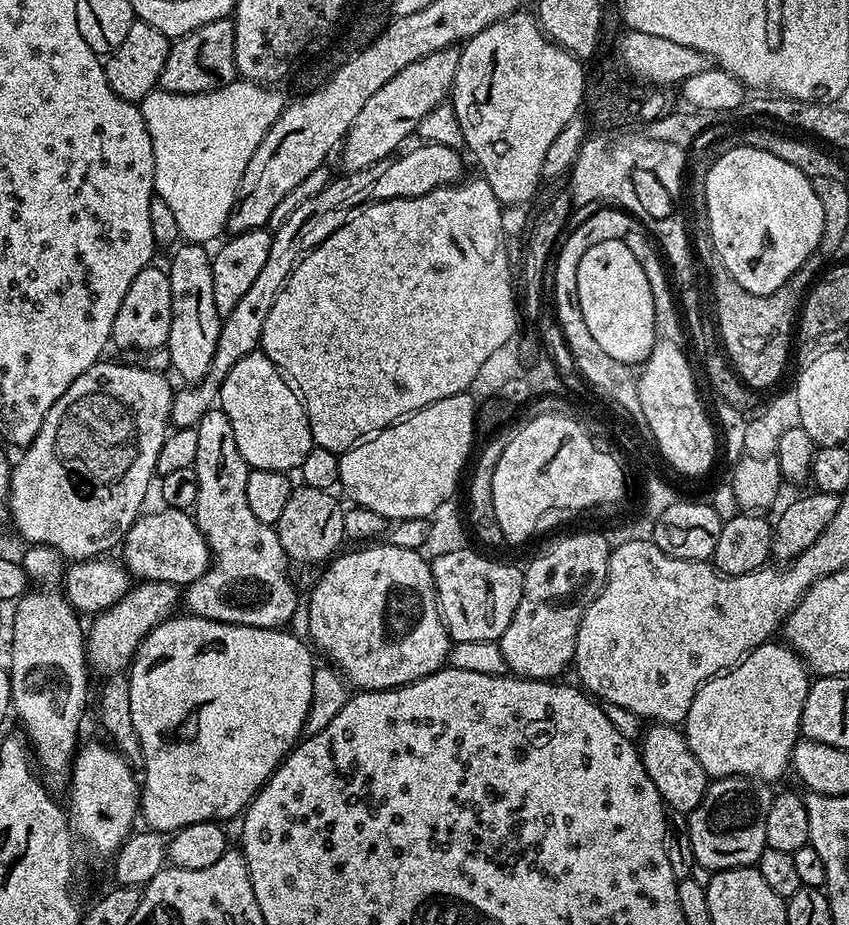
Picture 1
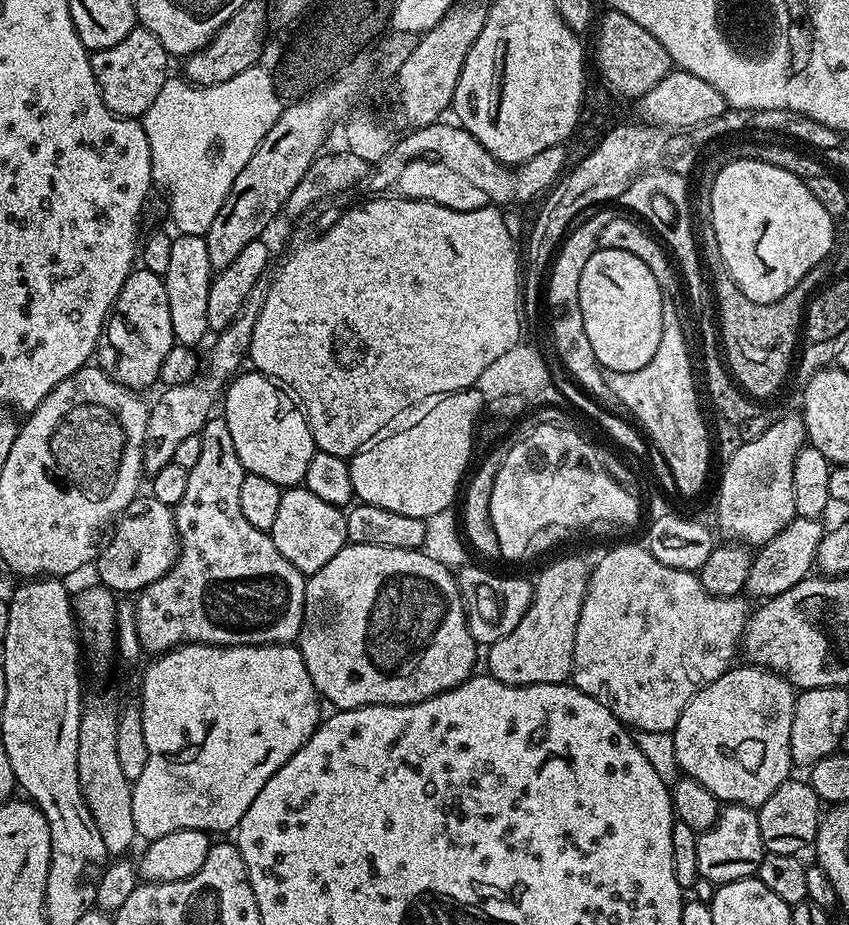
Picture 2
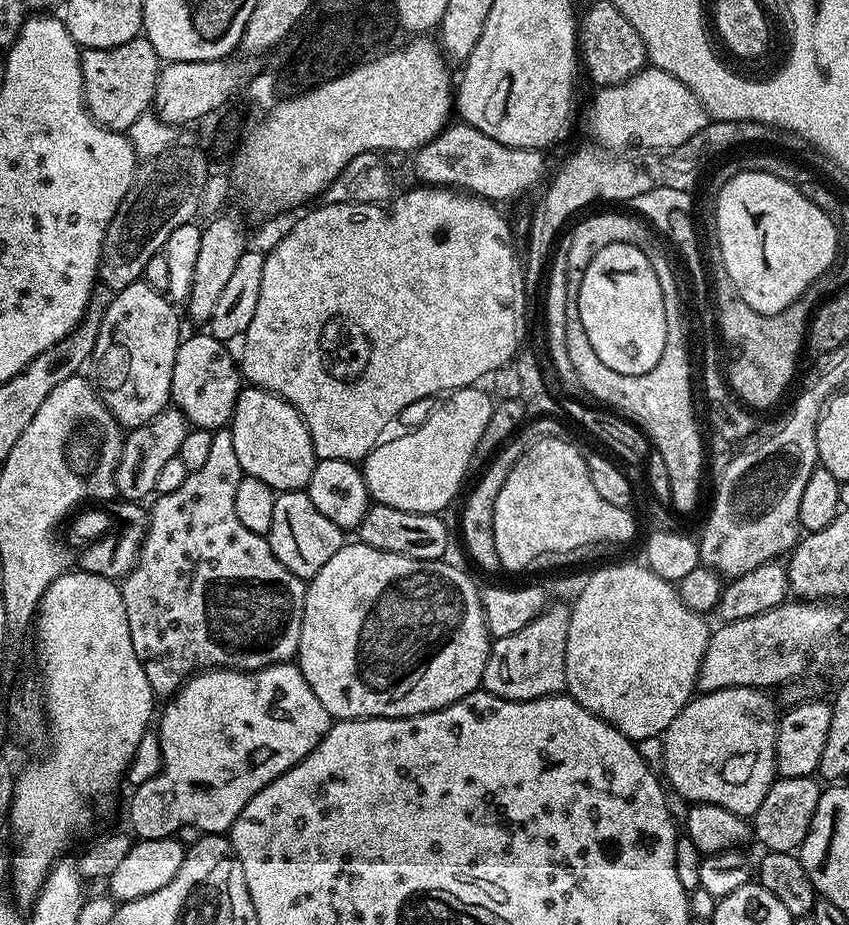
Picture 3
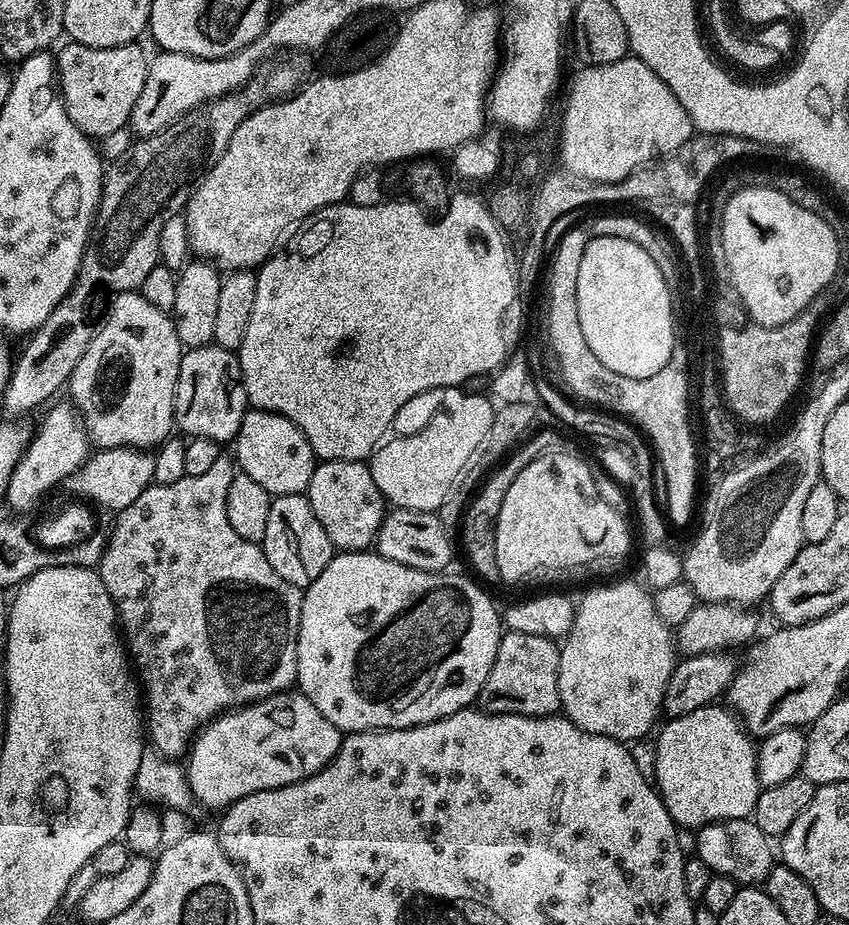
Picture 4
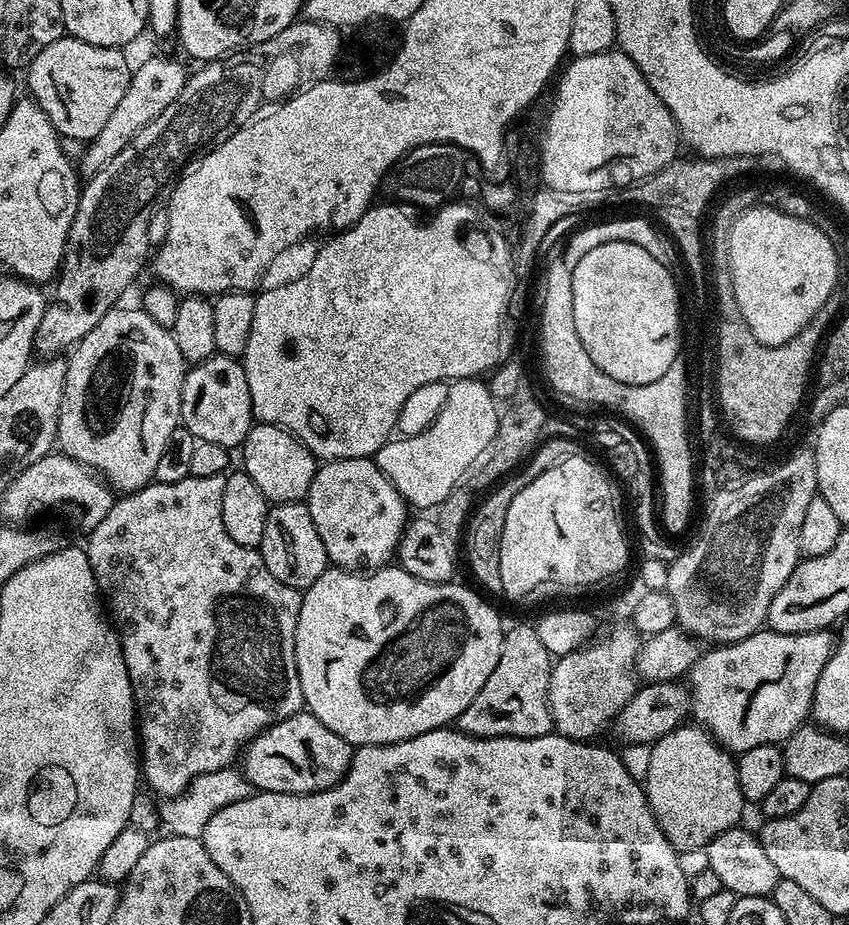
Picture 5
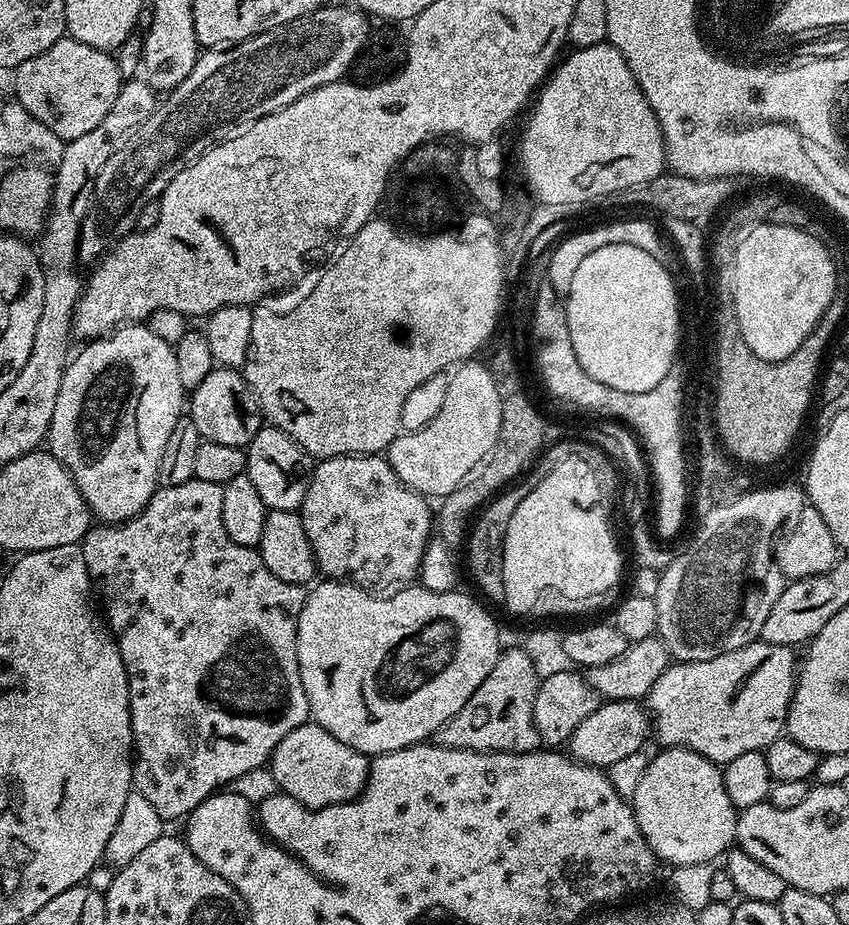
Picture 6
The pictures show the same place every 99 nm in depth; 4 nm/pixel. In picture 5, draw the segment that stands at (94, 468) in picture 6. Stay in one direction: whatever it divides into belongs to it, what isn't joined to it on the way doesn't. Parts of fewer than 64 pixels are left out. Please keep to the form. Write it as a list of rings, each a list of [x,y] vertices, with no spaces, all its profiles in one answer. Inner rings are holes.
[[[124,307],[110,309],[102,322],[71,349],[56,431],[56,444],[63,455],[74,458],[79,464],[87,464],[120,494],[137,492],[153,483],[162,450],[166,450],[170,434],[181,427],[180,407],[186,371],[186,362],[171,331],[158,326],[143,308]]]

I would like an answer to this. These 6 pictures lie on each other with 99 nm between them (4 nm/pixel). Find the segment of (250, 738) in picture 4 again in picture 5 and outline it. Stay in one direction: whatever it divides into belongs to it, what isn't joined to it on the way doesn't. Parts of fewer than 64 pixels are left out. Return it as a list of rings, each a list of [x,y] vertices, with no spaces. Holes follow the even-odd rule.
[[[301,710],[248,741],[242,771],[259,791],[305,796],[335,786],[346,774],[353,751],[353,745],[334,734],[334,730],[322,726],[311,712]]]

